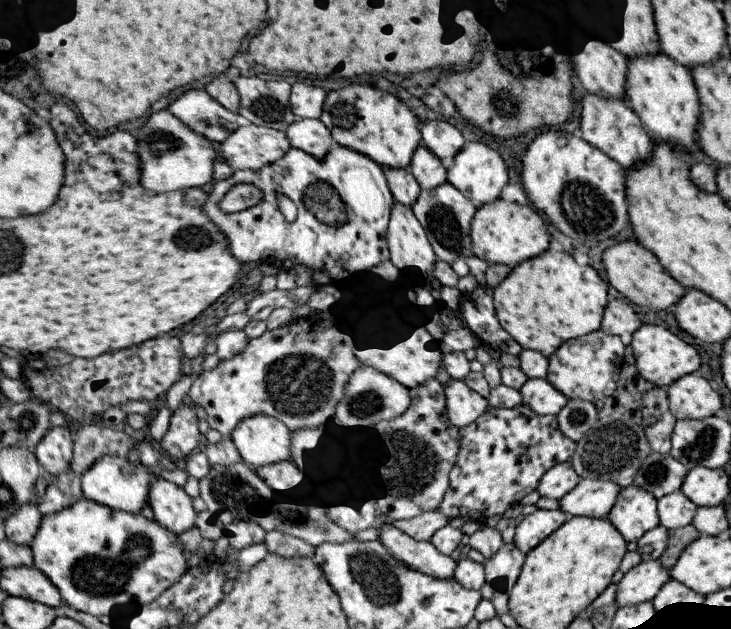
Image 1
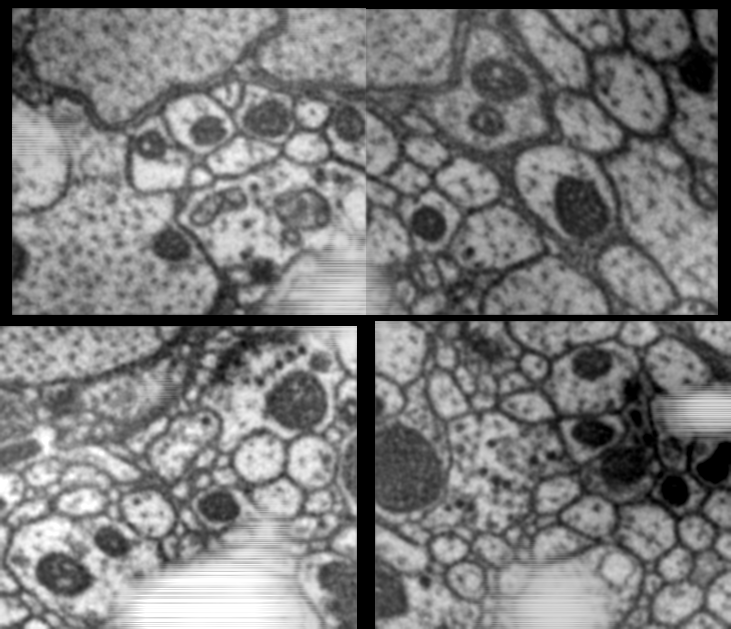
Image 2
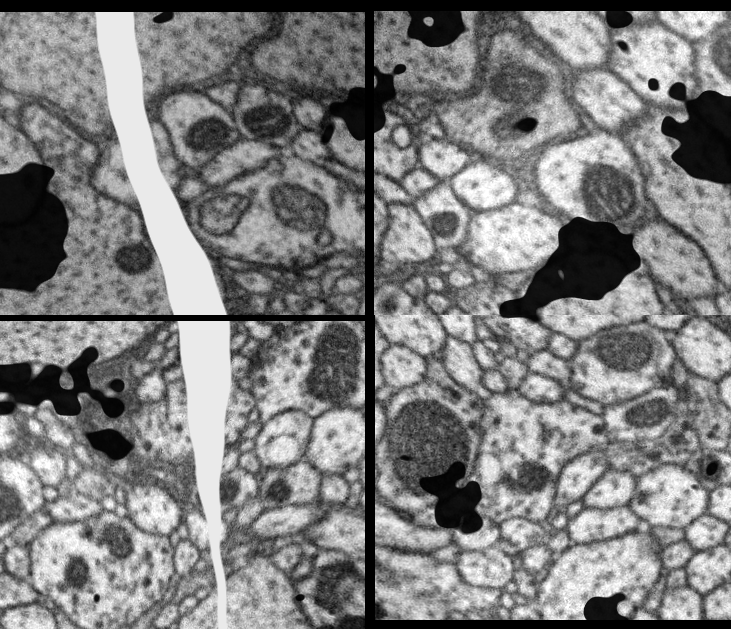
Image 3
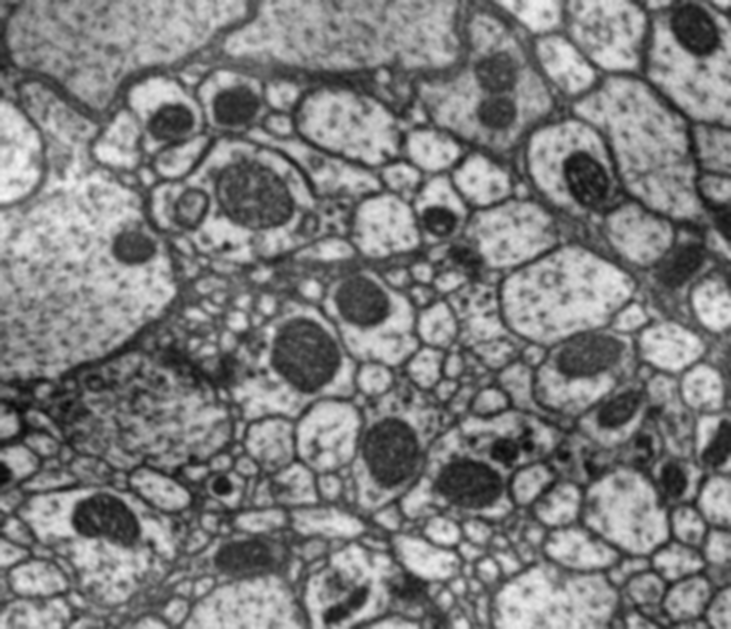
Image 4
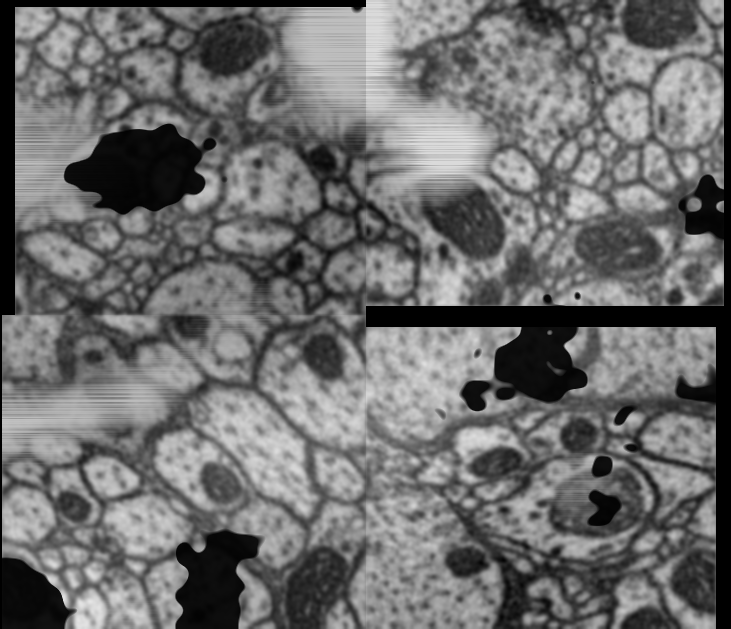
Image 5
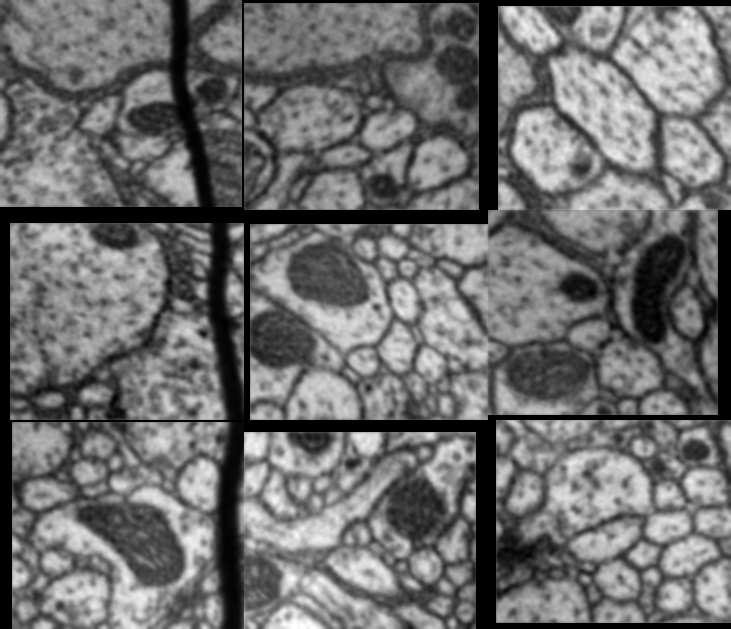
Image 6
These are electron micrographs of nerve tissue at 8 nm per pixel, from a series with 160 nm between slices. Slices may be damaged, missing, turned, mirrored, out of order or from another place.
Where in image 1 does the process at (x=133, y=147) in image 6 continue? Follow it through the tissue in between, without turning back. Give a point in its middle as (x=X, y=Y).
(x=254, y=146)

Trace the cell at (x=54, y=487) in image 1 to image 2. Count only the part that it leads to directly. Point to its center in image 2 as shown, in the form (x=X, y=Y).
(x=30, y=510)

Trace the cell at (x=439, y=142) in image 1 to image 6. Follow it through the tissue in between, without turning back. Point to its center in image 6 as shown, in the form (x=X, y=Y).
(x=385, y=132)

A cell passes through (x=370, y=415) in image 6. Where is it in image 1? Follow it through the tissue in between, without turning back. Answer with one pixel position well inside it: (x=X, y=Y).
(x=406, y=461)

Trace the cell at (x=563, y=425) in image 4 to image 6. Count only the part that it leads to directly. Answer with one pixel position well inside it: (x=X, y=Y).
(x=482, y=400)

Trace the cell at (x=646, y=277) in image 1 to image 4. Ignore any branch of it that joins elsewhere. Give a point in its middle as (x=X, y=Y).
(x=639, y=238)

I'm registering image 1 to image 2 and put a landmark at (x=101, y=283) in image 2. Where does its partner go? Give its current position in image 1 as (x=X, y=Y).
(x=91, y=274)

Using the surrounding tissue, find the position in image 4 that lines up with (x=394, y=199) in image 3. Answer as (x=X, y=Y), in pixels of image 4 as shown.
(x=382, y=197)

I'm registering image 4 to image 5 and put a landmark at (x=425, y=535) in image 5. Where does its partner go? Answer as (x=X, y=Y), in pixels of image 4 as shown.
(x=84, y=219)

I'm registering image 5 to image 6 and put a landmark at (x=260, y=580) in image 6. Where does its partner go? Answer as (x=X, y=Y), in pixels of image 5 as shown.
(x=652, y=246)

